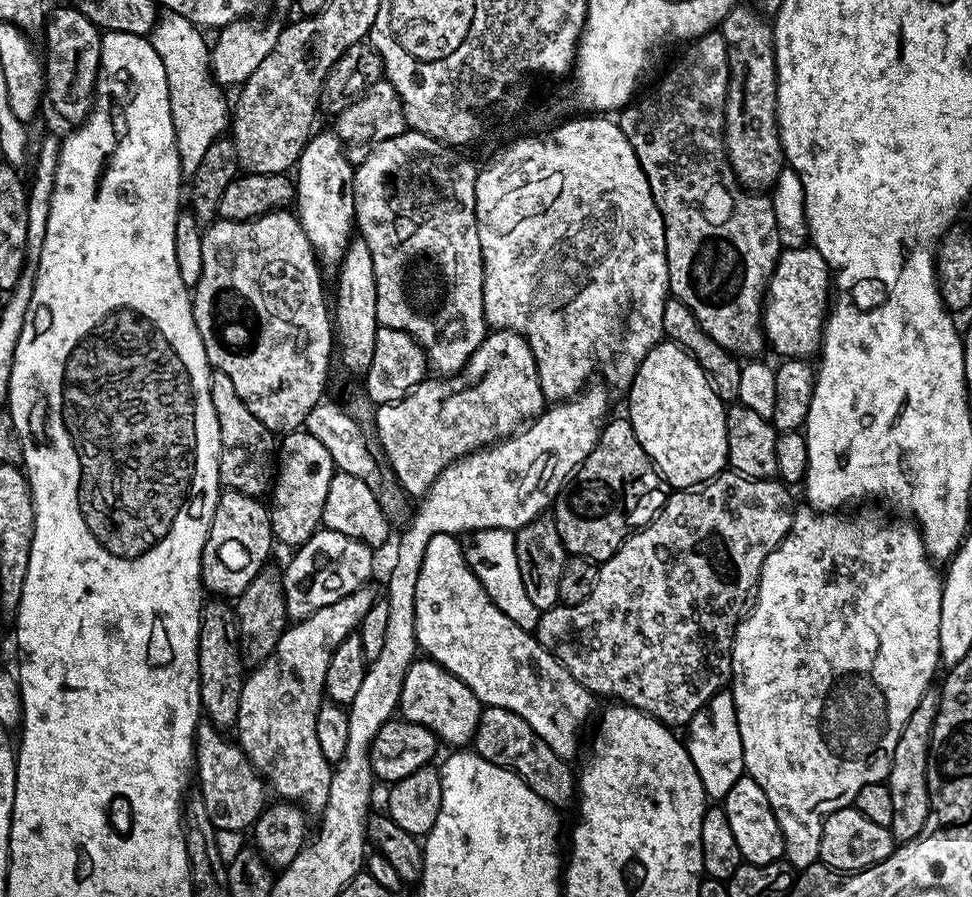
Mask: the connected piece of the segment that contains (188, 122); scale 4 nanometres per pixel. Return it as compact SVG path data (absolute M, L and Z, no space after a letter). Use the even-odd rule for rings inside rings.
M161 11L150 39L162 66L166 66L166 82L170 86L170 114L174 118L174 134L178 142L180 167L191 174L198 170L198 162L215 140L225 135L230 124L230 104L224 101L221 85L212 78L210 44L204 41L205 33L191 24L182 14Z

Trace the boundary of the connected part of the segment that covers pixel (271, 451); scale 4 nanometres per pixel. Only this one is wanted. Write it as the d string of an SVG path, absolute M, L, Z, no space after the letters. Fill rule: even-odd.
M221 372L212 373L212 405L220 427L220 482L227 491L263 497L273 486L277 467L278 440L273 432L238 398L234 382ZM264 492L264 493L263 493Z

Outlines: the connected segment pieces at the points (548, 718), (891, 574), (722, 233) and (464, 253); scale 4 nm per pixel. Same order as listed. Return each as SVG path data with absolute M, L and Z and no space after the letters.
M443 536L438 542L436 548L427 548L422 562L421 572L418 574L418 582L416 588L416 597L414 598L414 626L416 627L416 643L421 653L425 652L425 657L431 658L441 668L445 668L450 674L454 674L462 682L466 682L466 686L470 686L470 690L474 690L474 694L480 699L481 705L490 708L501 708L502 710L510 710L514 714L518 714L518 718L522 718L534 730L534 734L538 734L538 738L542 738L542 742L546 742L546 746L550 746L550 750L554 750L554 754L558 754L562 759L571 761L572 755L576 752L576 747L580 744L580 731L584 728L584 723L592 716L592 703L594 697L588 692L572 675L560 665L560 661L556 660L551 652L545 650L541 646L539 640L536 639L532 632L522 630L522 626L518 626L506 614L502 614L502 610L498 608L492 601L487 590L482 586L482 582L472 573L472 568L468 564L467 558L464 556L464 548L461 541L454 536Z
M804 506L801 512L799 509L793 515L786 538L782 538L782 542L768 555L766 562L762 562L754 599L746 615L736 625L732 643L730 691L734 698L734 710L738 714L738 734L742 734L744 770L746 775L754 778L754 782L758 782L758 786L762 786L766 798L770 798L774 818L778 818L778 826L782 830L784 856L797 870L808 868L819 861L822 826L826 818L834 814L834 810L853 807L858 790L862 790L862 786L887 781L894 758L894 746L898 746L898 738L906 722L910 722L914 706L918 706L918 702L922 702L922 698L933 687L932 679L936 676L936 668L941 667L938 624L941 617L942 576L939 571L936 573L937 565L928 555L924 540L920 537L919 527L911 527L883 524L872 516L843 520L840 514L821 514Z
M719 31L707 32L687 45L688 48L676 60L676 65L660 80L660 85L649 94L645 100L637 99L619 113L618 123L626 134L630 146L634 146L634 154L638 154L638 162L650 182L650 190L654 194L654 202L664 219L666 234L666 258L668 259L668 291L673 297L686 306L698 318L698 326L718 342L728 352L737 358L756 358L760 351L766 348L766 337L762 317L764 315L764 293L768 290L768 279L772 277L774 266L778 262L782 245L780 242L780 227L774 218L771 195L751 191L738 182L734 170L728 161L728 151L724 145L724 107L726 106L726 90L728 89L728 43L724 41Z
M405 130L405 131L404 131L404 132L403 132L403 133L402 133L402 134L398 134L398 135L397 135L397 136L395 136L395 137L394 137L394 138L390 138L390 139L389 139L389 140L387 140L387 141L386 141L386 142L382 142L382 143L381 143L381 144L376 144L376 145L375 145L375 146L374 146L374 150L373 150L373 151L372 151L372 153L371 153L371 154L370 154L370 155L369 155L369 156L367 156L367 157L366 157L366 158L365 158L365 159L364 159L364 161L362 161L362 163L360 163L360 164L357 164L357 165L355 165L355 170L356 170L356 177L355 177L355 178L354 178L354 202L355 202L355 203L356 203L356 228L357 228L357 229L358 229L358 232L359 232L359 235L360 235L360 236L361 236L361 237L362 237L362 239L364 239L364 240L365 240L365 241L366 241L366 243L367 243L367 244L368 244L368 245L369 245L369 246L370 246L370 255L371 255L371 256L372 256L372 257L373 257L373 258L374 258L374 278L375 278L375 279L376 279L376 285L377 285L377 286L378 286L378 322L379 322L379 323L380 323L380 327L381 327L381 328L393 328L393 329L394 329L394 330L402 330L402 331L403 331L403 332L405 332L405 333L406 333L406 334L408 334L408 335L410 335L410 336L413 336L413 338L414 338L414 339L416 339L416 340L417 340L417 342L419 342L419 343L420 343L420 349L421 349L421 350L422 350L422 351L423 351L423 352L424 352L424 355L425 355L425 356L427 356L427 357L428 357L428 362L429 362L429 365L430 365L430 368L431 368L431 371L432 371L432 372L433 372L433 373L436 373L436 374L455 374L455 373L457 373L457 372L459 372L459 371L460 371L460 369L461 369L461 368L463 368L463 367L464 367L464 365L465 365L465 364L467 364L467 363L468 363L468 360L469 360L469 358L471 358L471 357L472 357L472 355L473 355L473 354L474 354L474 350L478 350L478 346L479 346L479 345L480 345L480 344L481 344L481 343L482 343L482 341L483 341L483 340L484 340L484 338L485 338L485 335L486 335L486 333L487 333L487 332L488 332L488 331L489 331L489 327L488 327L488 323L486 323L486 321L484 321L484 307L483 307L483 306L482 306L482 282L483 282L483 281L484 281L484 263L483 263L483 262L482 262L482 246L481 246L481 245L480 245L480 243L479 243L479 242L478 242L478 222L477 222L477 221L476 221L476 173L477 173L477 171L478 171L478 168L477 168L477 165L475 165L475 166L474 166L474 165L472 165L472 164L471 164L471 162L470 162L470 161L468 161L468 160L467 160L467 158L466 158L466 157L464 157L464 156L463 156L463 154L462 154L462 153L460 153L460 152L463 152L463 151L460 151L460 150L457 150L457 149L456 149L456 148L455 148L455 147L453 147L453 145L450 145L450 144L444 144L444 143L442 143L442 141L440 141L440 140L435 140L435 139L434 139L434 138L430 138L430 137L429 137L429 136L427 136L427 135L426 135L426 134L422 134L422 133L421 133L421 132L413 132L413 131L411 131L411 130Z

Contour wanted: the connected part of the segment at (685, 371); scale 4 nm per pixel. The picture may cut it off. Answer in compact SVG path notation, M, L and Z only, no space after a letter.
M667 338L661 339L660 343L648 351L646 358L642 358L642 362L632 375L630 387L632 389L628 392L628 412L626 412L626 419L634 426L634 434L638 434L638 442L642 442L642 450L646 450L646 454L652 459L653 464L655 464L657 472L664 477L665 481L673 489L691 490L699 485L707 484L709 480L713 480L714 477L725 471L728 462L728 451L726 450L726 434L728 433L726 418L728 417L728 413L726 411L725 401L718 398L718 394L710 386L706 374L702 374L702 366L698 366L698 362L694 362L694 358L690 358L690 354L686 354L686 350L682 350L682 346L672 343Z

